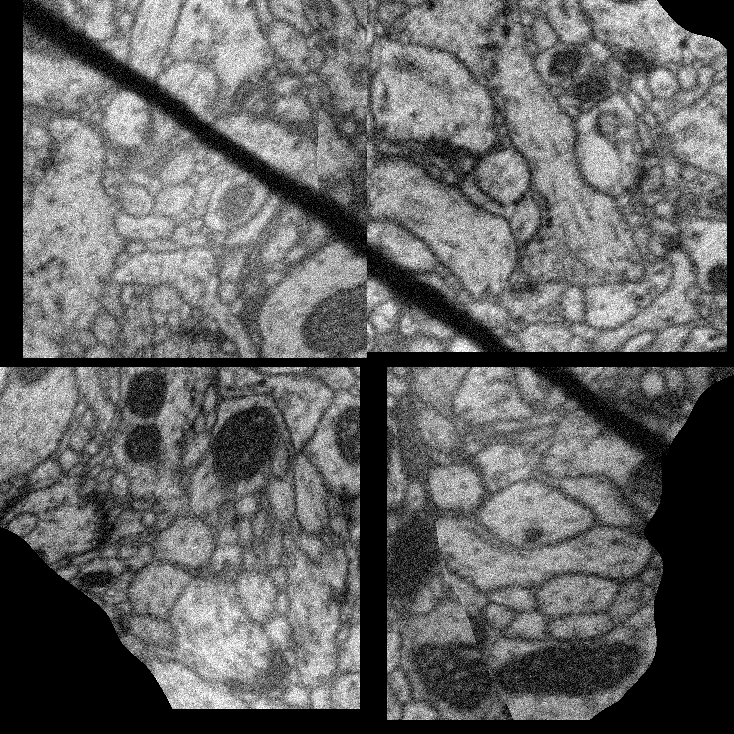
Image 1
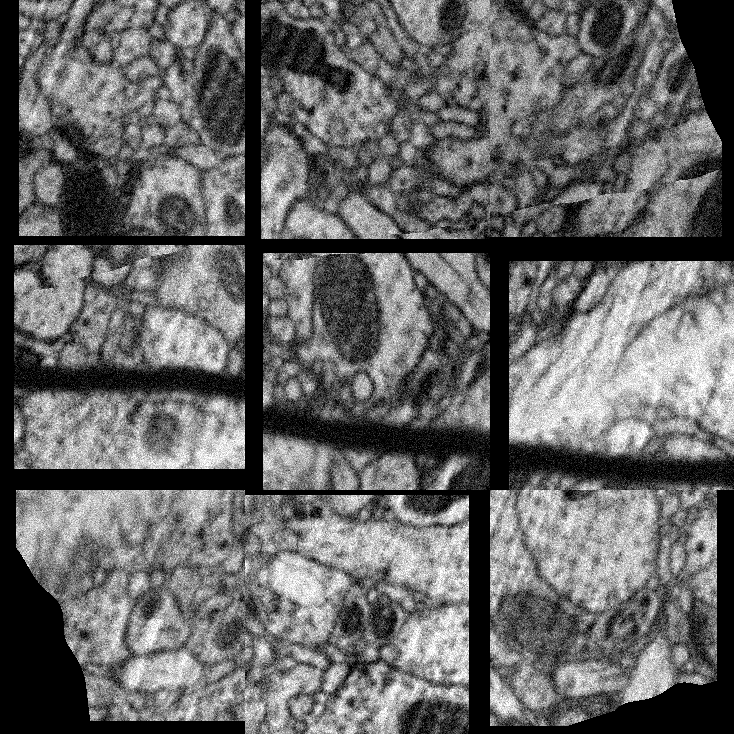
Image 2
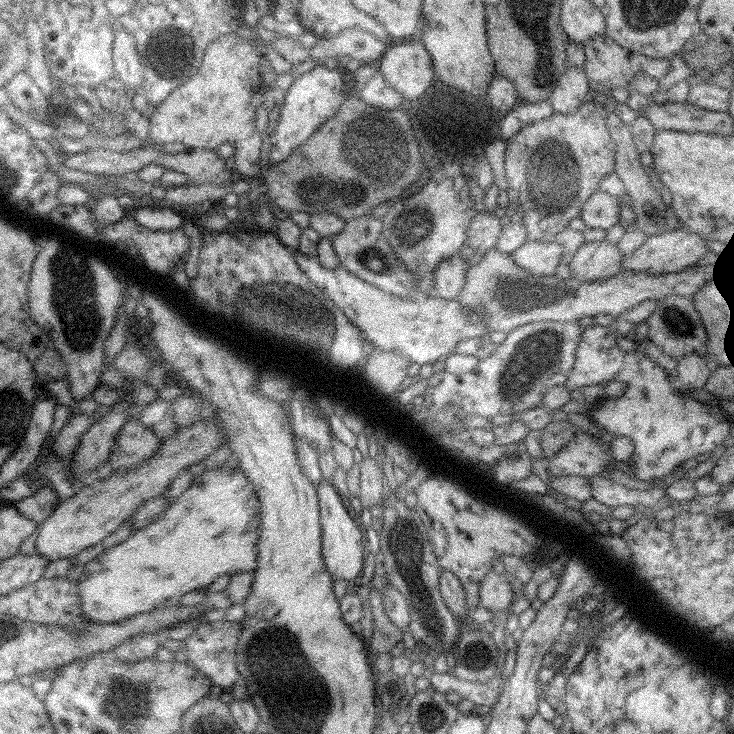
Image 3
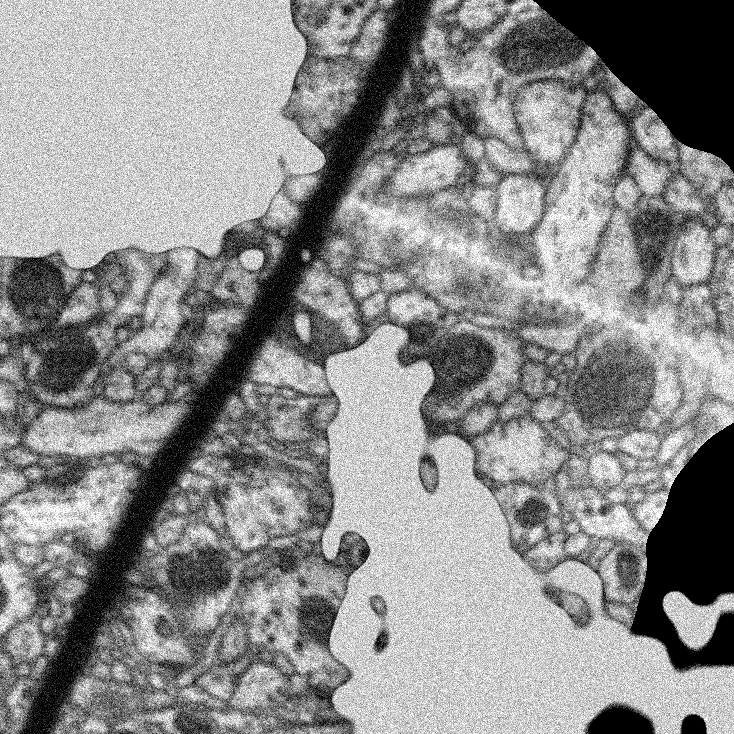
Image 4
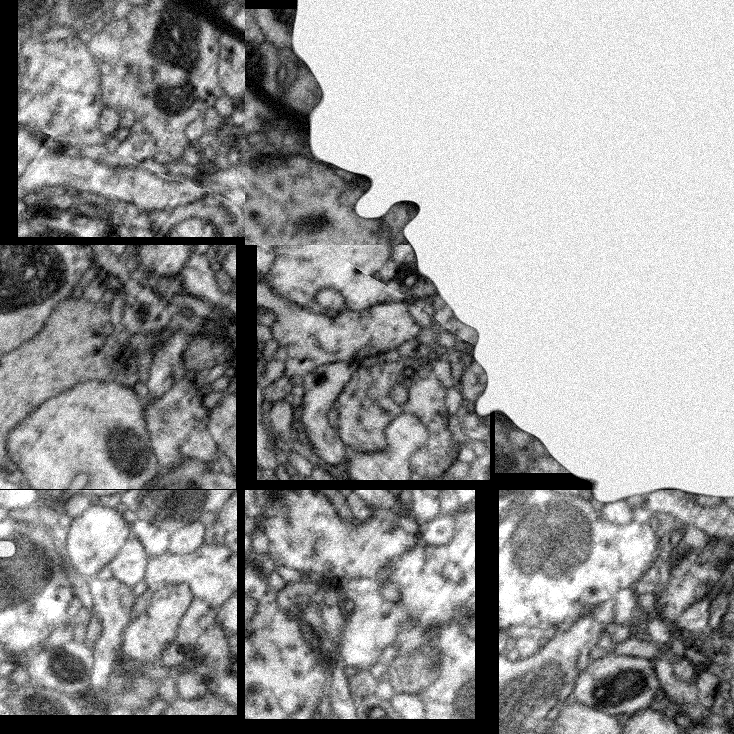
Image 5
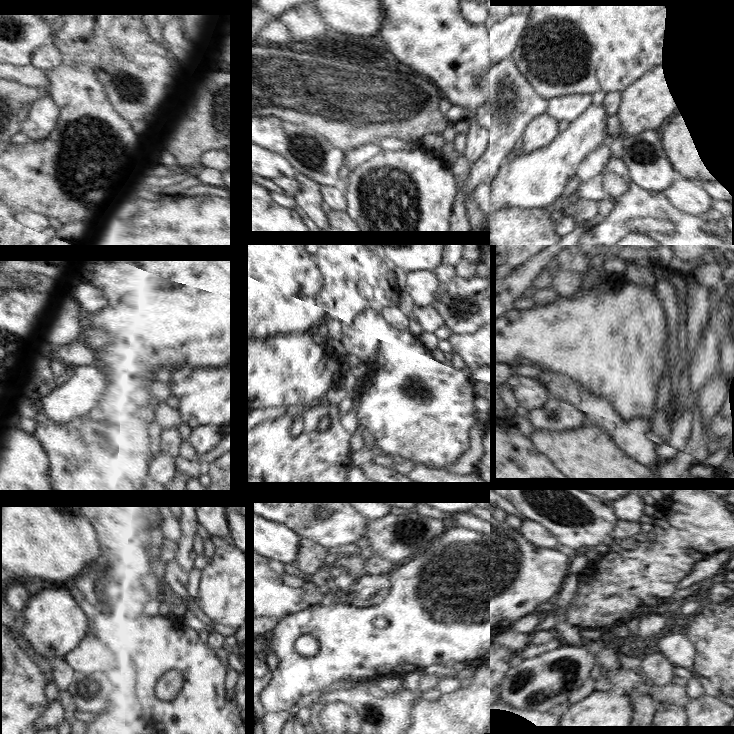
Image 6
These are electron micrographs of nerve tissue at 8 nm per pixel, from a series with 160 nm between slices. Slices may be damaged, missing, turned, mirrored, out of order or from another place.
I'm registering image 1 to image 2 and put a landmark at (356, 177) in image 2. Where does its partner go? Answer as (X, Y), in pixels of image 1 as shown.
(231, 330)

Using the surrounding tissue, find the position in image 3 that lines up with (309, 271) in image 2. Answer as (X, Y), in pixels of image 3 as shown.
(333, 289)

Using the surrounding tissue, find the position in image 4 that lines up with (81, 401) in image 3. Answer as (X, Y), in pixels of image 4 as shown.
(111, 326)

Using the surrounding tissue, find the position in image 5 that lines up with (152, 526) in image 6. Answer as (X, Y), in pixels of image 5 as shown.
(225, 477)

